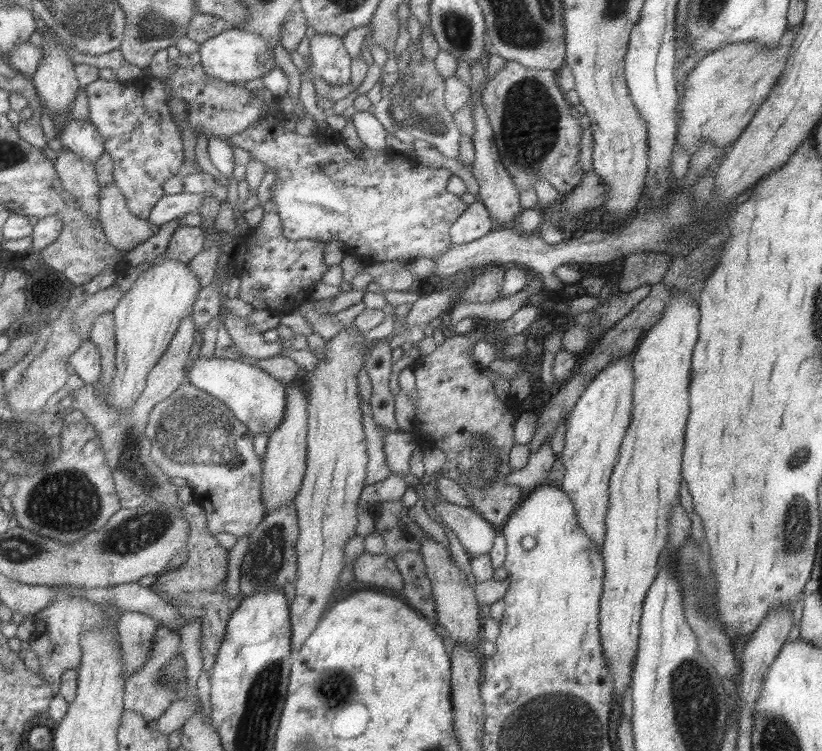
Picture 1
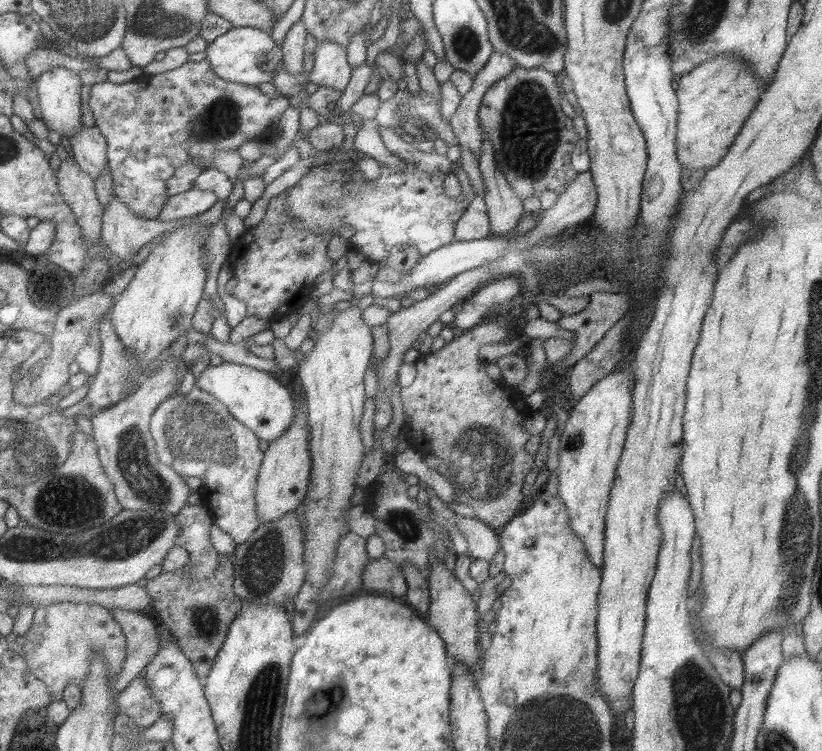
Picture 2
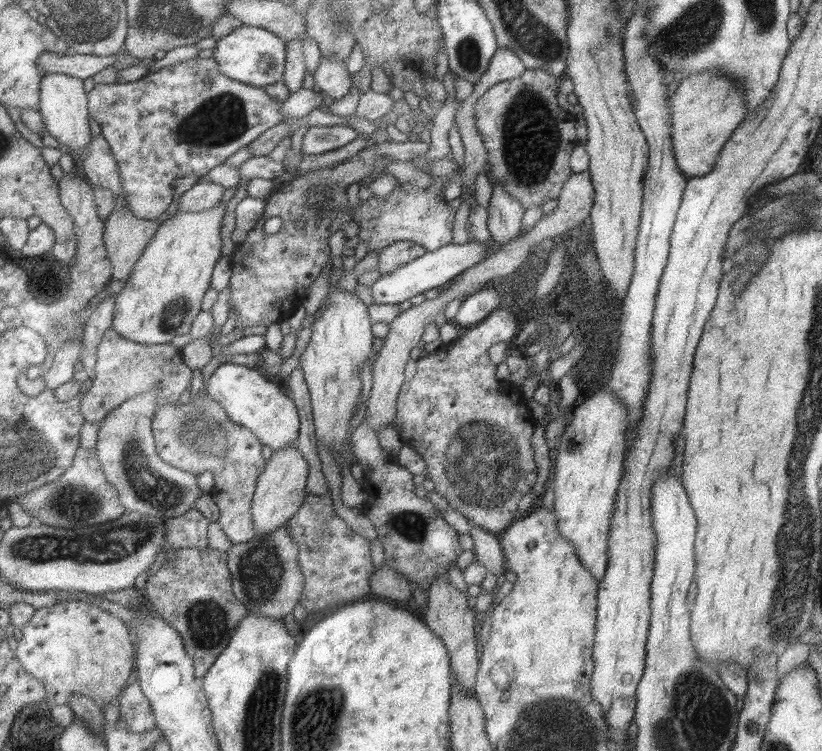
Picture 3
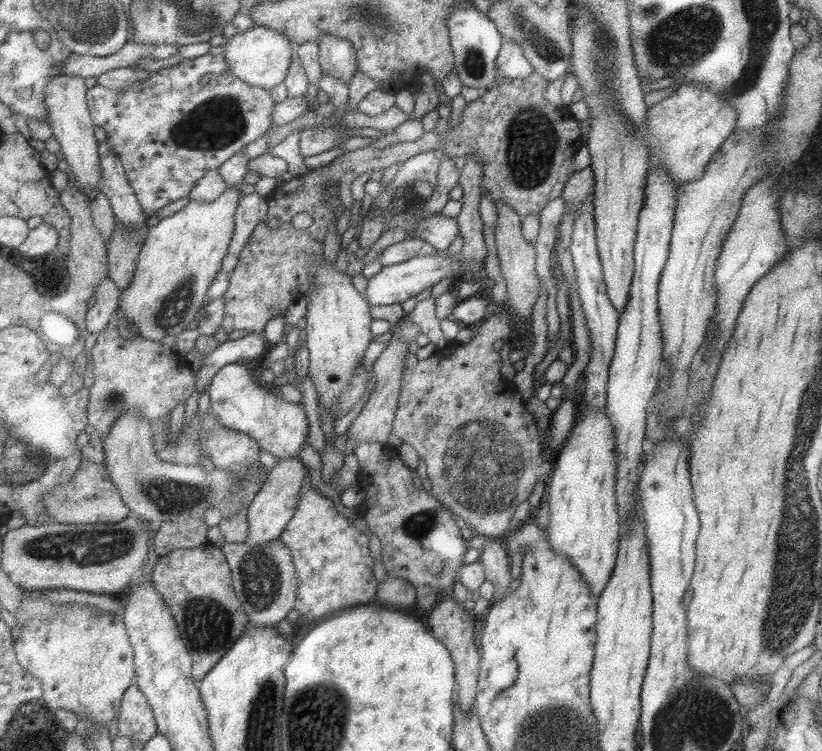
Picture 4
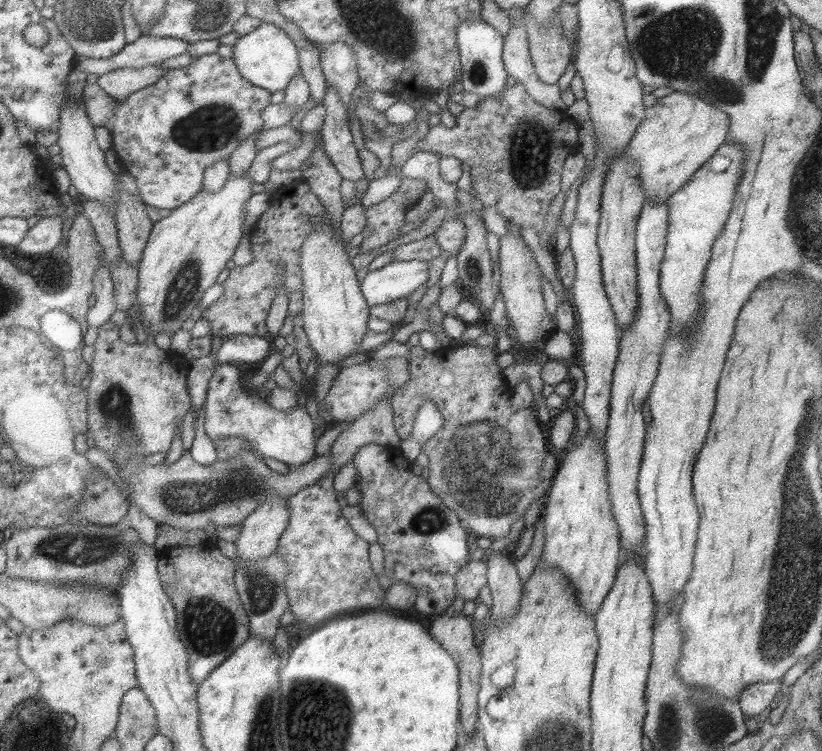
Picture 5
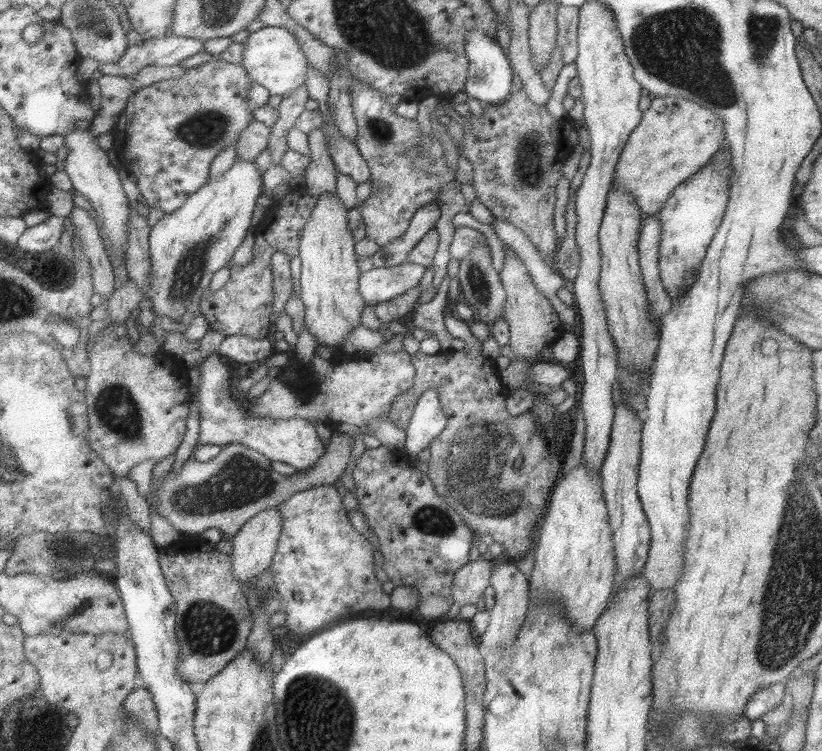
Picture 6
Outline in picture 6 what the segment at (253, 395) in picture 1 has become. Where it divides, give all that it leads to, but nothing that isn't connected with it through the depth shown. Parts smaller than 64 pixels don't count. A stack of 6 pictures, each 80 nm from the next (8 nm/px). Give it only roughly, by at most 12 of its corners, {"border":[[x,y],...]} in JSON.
{"border":[[216,352],[199,364],[198,442],[300,471],[324,453],[307,420],[253,418]]}

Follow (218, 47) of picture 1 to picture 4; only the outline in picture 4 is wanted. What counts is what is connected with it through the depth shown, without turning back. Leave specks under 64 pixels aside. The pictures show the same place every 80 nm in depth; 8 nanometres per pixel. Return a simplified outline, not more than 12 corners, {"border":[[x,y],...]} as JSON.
{"border":[[253,25],[226,38],[233,76],[268,91],[285,78],[294,45]]}

